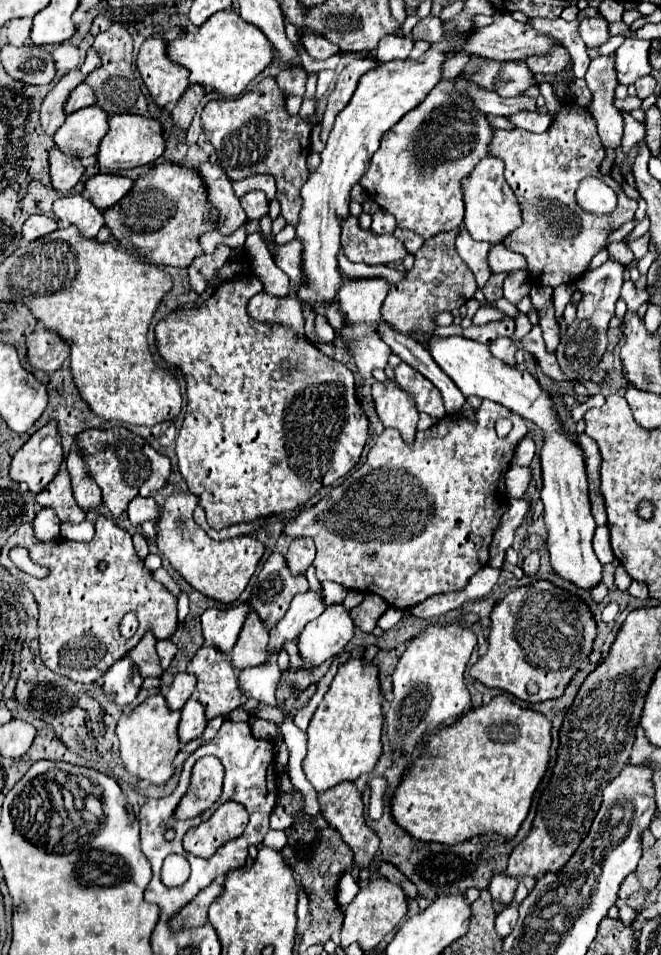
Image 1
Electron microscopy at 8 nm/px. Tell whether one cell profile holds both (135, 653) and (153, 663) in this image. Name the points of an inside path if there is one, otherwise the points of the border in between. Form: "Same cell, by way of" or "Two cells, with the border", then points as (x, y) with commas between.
Same cell, by way of (139, 654)

